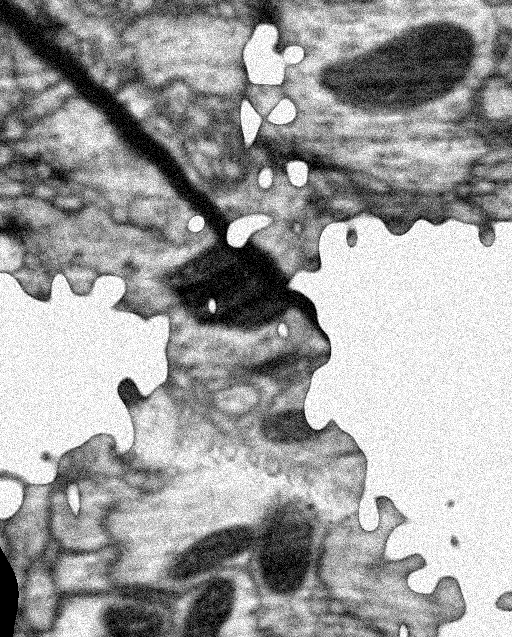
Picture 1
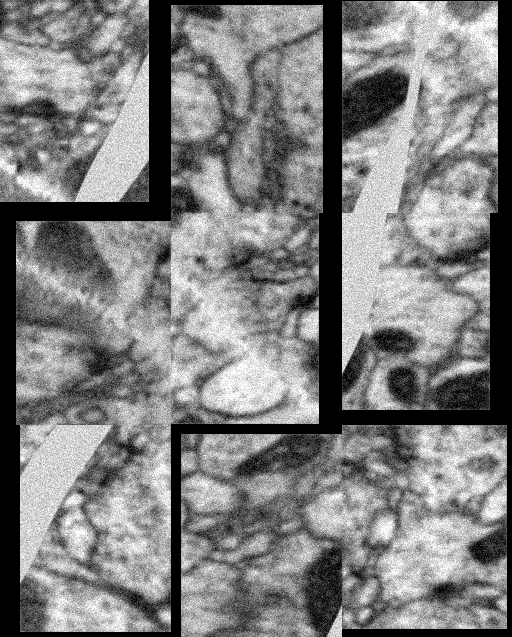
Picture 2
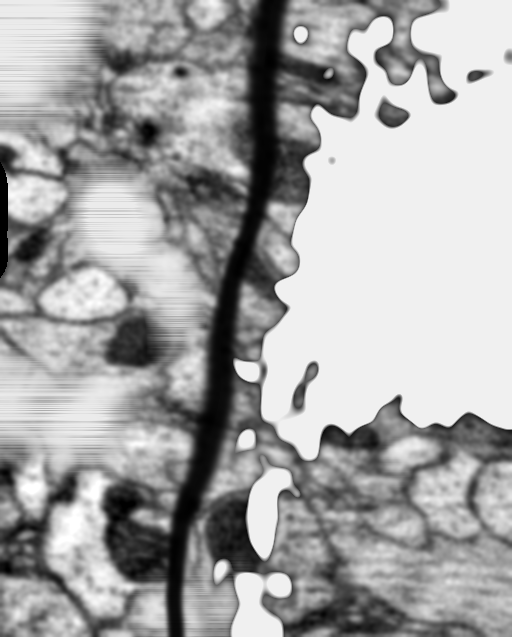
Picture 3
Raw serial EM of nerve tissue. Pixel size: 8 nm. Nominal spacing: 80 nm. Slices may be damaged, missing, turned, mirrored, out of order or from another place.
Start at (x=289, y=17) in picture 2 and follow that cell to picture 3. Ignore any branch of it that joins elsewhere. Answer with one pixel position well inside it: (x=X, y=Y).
(x=106, y=365)

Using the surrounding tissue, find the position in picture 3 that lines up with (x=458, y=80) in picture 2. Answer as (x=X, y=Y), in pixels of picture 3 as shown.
(x=221, y=235)

